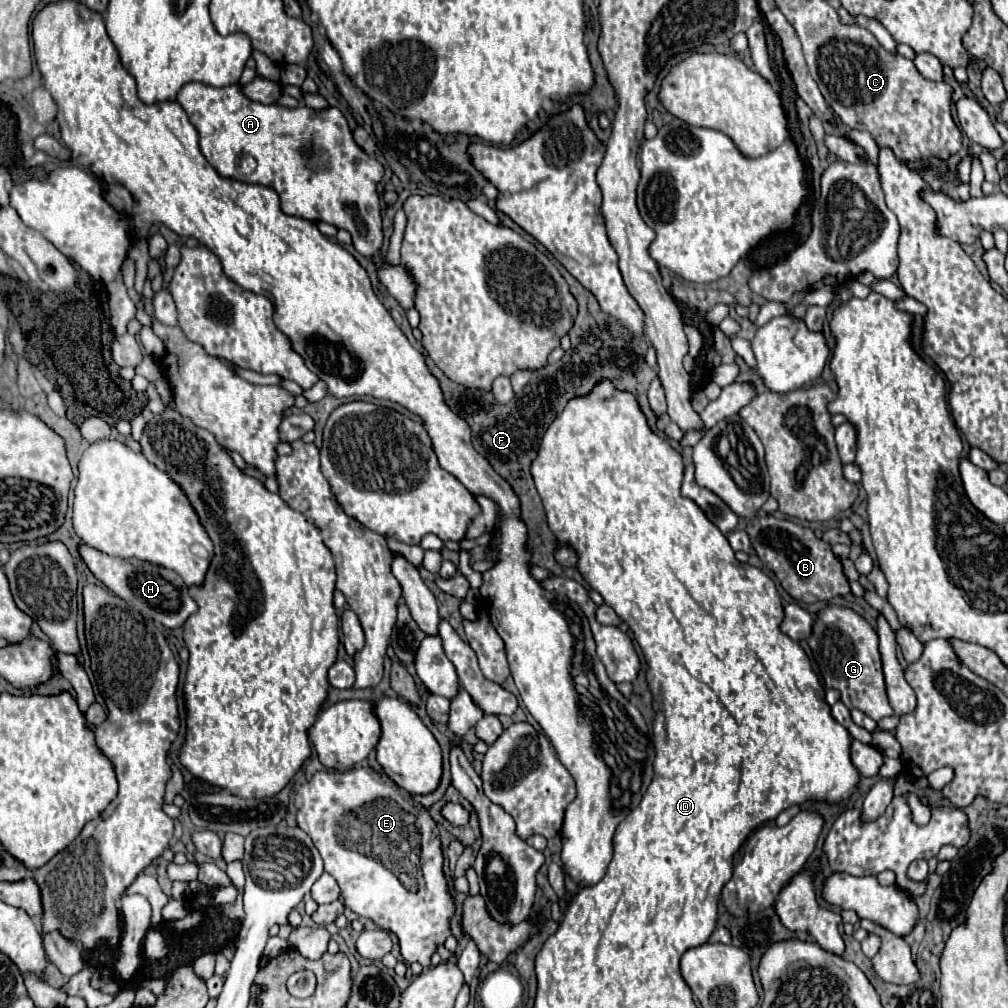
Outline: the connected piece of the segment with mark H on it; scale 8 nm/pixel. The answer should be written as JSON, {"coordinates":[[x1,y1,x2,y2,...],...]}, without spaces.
{"coordinates":[[81,544,79,554,89,566,89,570,93,572,93,576,99,578,113,594,121,596,143,616,155,620,157,624,163,624,165,628,171,628,171,630,181,628,185,620,197,612,197,604,189,596,189,588,185,586,183,578,179,578,179,574,175,574,173,570,167,570,163,566,155,566,137,558,129,558,129,560,113,558,85,544]]}

